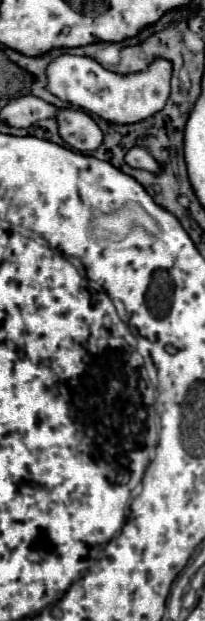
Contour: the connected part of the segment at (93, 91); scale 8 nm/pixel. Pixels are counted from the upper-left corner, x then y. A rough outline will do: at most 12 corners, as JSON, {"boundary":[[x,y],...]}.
{"boundary":[[62,55],[48,89],[110,123],[164,107],[172,64],[118,75]]}

